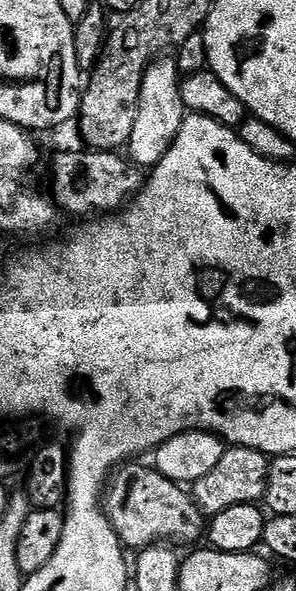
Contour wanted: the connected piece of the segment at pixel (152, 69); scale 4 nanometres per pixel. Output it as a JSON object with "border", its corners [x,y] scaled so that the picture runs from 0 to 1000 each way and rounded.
{"border":[[[554,91],[520,102],[490,118],[490,132],[476,139],[476,166],[463,186],[463,206],[449,206],[449,227],[436,245],[436,264],[473,286],[520,284],[544,267],[584,247],[598,227],[611,220],[611,206],[625,184],[611,173],[611,124],[574,93]]]}

